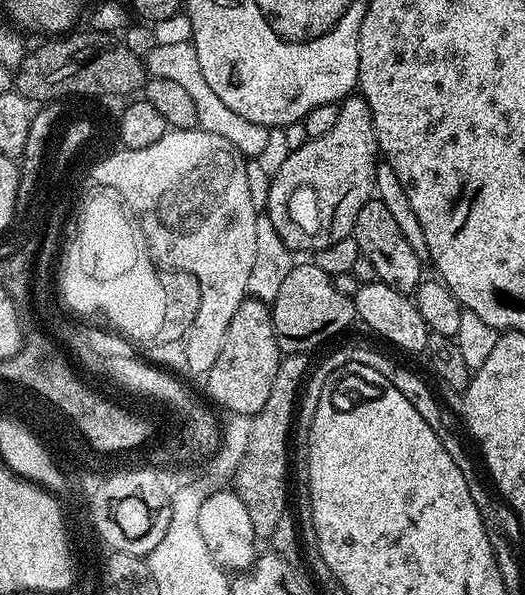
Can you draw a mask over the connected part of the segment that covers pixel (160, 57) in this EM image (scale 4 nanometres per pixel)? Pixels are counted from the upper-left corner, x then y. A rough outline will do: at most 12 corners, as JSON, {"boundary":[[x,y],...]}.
{"boundary":[[191,40],[156,44],[149,77],[182,86],[196,123],[246,158],[263,157],[273,133],[234,114],[202,75]]}

